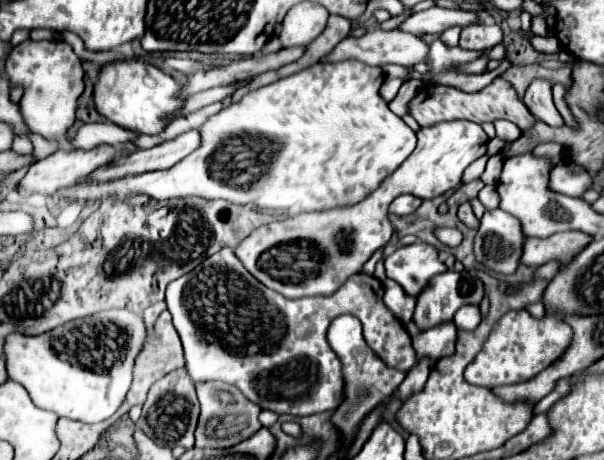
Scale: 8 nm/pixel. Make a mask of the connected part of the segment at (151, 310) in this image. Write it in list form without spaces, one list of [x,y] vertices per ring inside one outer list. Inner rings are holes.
[[[162,301],[162,303],[154,303],[154,305],[150,305],[150,307],[148,307],[148,309],[142,313],[146,327],[150,327],[150,329],[152,329],[154,321],[158,319],[158,315],[160,315],[164,309],[166,309],[166,303],[164,303],[164,301]]]

